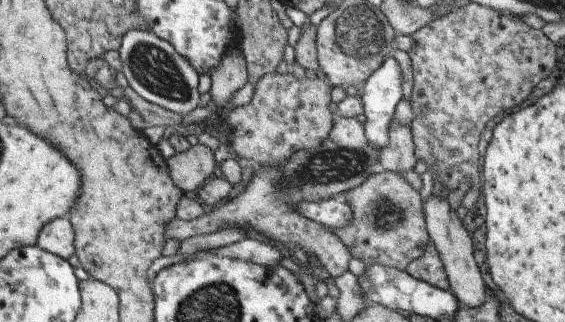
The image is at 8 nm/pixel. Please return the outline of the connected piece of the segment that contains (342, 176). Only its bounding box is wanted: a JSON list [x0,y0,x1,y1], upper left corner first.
[166,117,383,279]

